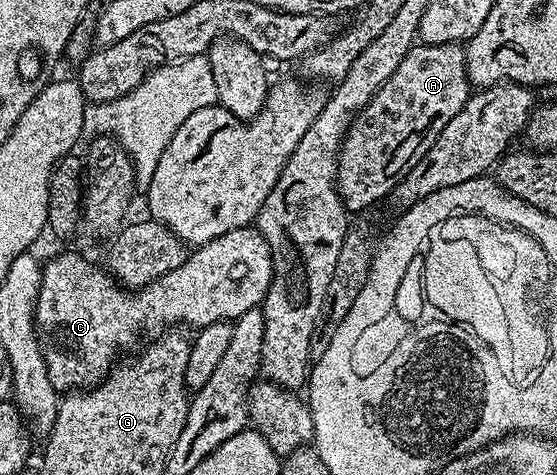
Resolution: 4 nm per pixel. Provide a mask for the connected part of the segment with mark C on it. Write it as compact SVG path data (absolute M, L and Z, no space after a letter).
M251 226L225 232L225 236L217 236L217 240L194 247L181 268L165 272L165 276L142 288L124 288L106 269L98 270L89 259L79 254L59 254L43 266L39 295L35 301L35 331L39 333L49 380L59 392L78 392L97 386L111 373L120 357L118 354L129 349L142 336L143 329L155 330L166 322L171 328L178 327L175 326L178 322L188 322L194 328L214 322L231 322L245 312L262 307L272 277L269 244L259 235L258 229Z

